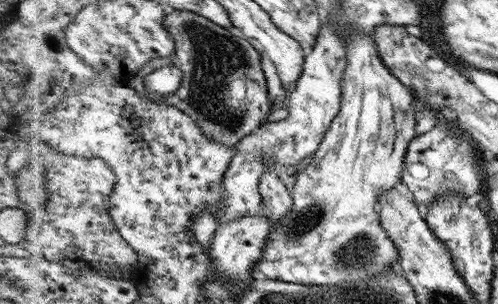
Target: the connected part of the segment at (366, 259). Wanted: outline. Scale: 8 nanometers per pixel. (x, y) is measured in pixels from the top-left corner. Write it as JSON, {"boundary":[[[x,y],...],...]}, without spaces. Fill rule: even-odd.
{"boundary":[[[342,25],[342,27],[338,27],[336,30],[346,41],[347,50],[347,63],[345,80],[343,81],[342,88],[343,95],[341,108],[338,116],[330,125],[329,131],[327,131],[322,139],[322,143],[319,144],[318,152],[314,153],[311,159],[304,163],[303,167],[300,168],[295,177],[295,183],[290,188],[293,202],[290,212],[287,212],[286,216],[283,216],[280,222],[272,223],[270,233],[272,242],[269,242],[266,245],[263,257],[256,265],[257,270],[262,271],[272,280],[286,281],[287,283],[301,285],[340,285],[349,287],[351,285],[363,283],[366,276],[384,272],[385,270],[391,269],[391,267],[398,268],[397,263],[400,260],[400,257],[398,257],[398,249],[395,247],[394,241],[391,241],[389,233],[386,232],[386,229],[381,224],[378,199],[383,192],[394,188],[395,183],[401,181],[407,148],[409,148],[410,141],[418,136],[417,132],[415,132],[415,114],[419,111],[423,111],[424,105],[414,97],[412,87],[403,85],[403,82],[399,81],[398,78],[390,72],[390,69],[387,69],[386,64],[381,61],[381,58],[378,56],[378,46],[375,45],[373,33],[364,33],[364,31],[356,29],[356,27],[346,27],[346,25]]]}

